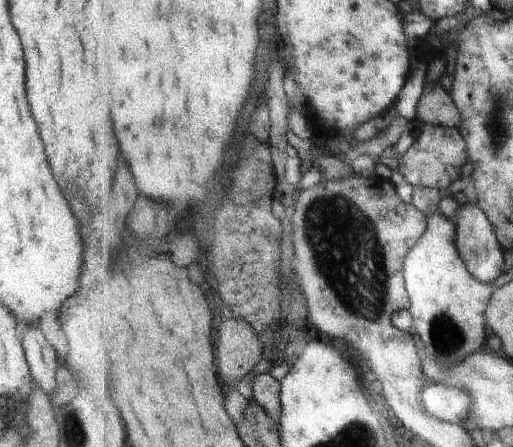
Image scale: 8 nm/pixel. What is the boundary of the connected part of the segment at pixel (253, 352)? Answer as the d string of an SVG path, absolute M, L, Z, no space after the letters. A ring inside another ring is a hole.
M229 319L221 327L219 363L229 383L251 373L263 359L264 345L259 337L253 325L244 319Z

